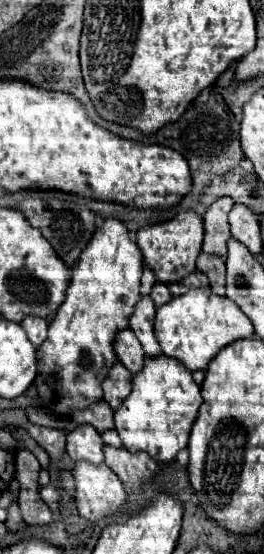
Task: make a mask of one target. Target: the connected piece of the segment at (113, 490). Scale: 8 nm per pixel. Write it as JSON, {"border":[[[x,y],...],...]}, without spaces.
{"border":[[[78,460],[74,462],[72,476],[76,480],[76,506],[82,518],[96,522],[124,506],[124,484],[104,462],[90,464],[86,460]]]}

